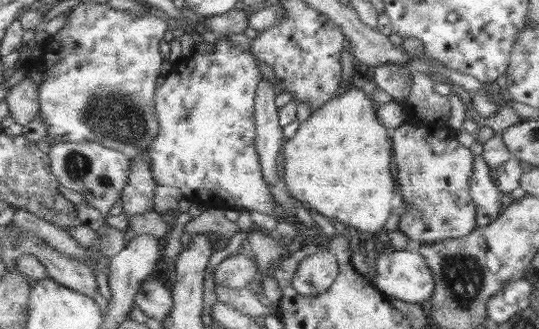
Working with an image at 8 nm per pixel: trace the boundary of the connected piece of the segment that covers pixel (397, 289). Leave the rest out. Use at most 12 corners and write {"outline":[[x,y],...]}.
{"outline":[[415,248],[381,253],[376,287],[418,305],[435,279]]}

